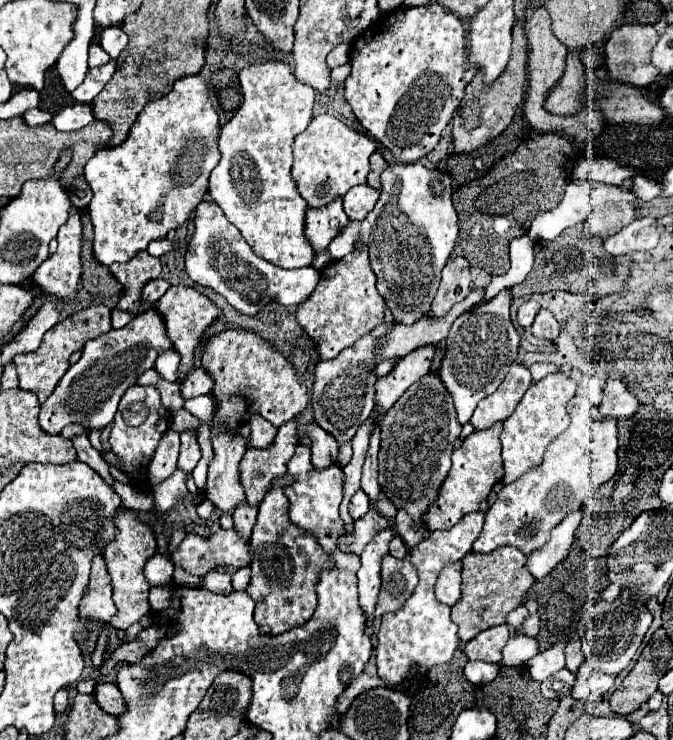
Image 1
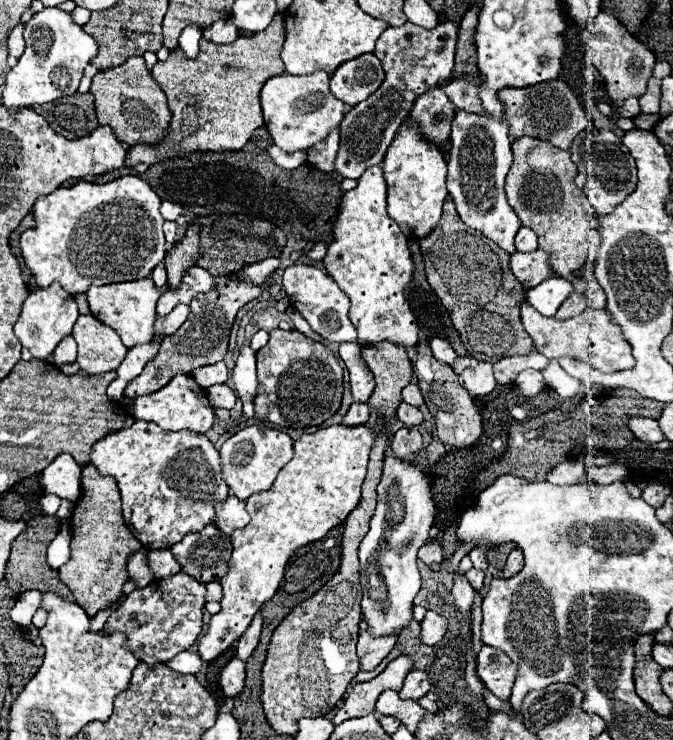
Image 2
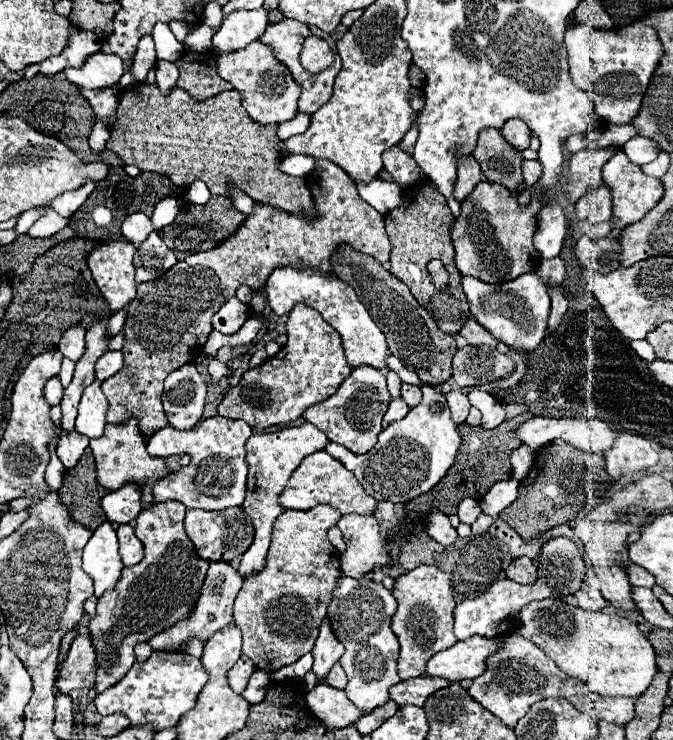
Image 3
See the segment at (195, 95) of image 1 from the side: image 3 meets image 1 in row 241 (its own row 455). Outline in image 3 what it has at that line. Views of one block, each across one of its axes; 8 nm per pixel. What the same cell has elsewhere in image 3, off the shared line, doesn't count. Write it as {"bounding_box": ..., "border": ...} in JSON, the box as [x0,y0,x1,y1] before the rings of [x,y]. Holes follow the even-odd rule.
{"bounding_box":[90,418,170,510],"border":[[[130,418],[122,424],[106,424],[104,436],[90,440],[90,448],[96,458],[96,472],[98,472],[98,484],[108,488],[110,492],[126,486],[128,482],[134,482],[142,490],[142,510],[152,508],[156,502],[152,498],[152,488],[158,480],[166,478],[170,474],[164,458],[154,458],[146,452],[146,442],[142,438],[142,432],[138,428],[138,418]]]}

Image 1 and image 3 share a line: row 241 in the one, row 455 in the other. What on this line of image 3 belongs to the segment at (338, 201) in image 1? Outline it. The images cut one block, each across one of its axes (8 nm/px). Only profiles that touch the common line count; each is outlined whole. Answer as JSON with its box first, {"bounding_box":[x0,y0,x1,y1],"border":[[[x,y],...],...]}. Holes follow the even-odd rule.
{"bounding_box":[282,450,378,514],"border":[[[318,450],[306,456],[306,460],[302,460],[302,464],[290,476],[290,482],[282,492],[282,506],[286,510],[310,510],[314,508],[314,504],[330,504],[332,508],[338,508],[342,514],[350,512],[370,514],[374,512],[378,502],[364,492],[362,484],[356,480],[352,472],[348,472],[342,466],[342,462],[332,458],[326,450]]]}

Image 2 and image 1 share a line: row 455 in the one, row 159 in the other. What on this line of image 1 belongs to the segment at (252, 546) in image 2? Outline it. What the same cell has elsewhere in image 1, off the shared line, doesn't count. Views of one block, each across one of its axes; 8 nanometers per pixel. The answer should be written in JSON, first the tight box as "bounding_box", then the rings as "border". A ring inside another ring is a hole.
{"bounding_box":[292,114,376,208],"border":[[[322,114],[310,120],[308,128],[294,140],[294,164],[292,176],[298,184],[300,196],[308,202],[308,206],[318,208],[336,196],[344,196],[352,186],[364,184],[370,172],[368,158],[376,152],[374,140],[366,134],[360,134],[348,128],[342,120]]]}

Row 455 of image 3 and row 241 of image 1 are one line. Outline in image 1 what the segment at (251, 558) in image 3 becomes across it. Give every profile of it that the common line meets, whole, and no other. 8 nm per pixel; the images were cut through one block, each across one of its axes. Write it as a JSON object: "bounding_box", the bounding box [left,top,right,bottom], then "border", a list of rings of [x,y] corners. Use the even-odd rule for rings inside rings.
{"bounding_box":[210,60,316,270],"border":[[[274,60],[244,66],[240,86],[242,104],[220,132],[222,158],[210,174],[212,200],[222,206],[228,222],[242,232],[256,256],[286,270],[312,266],[316,252],[304,234],[308,204],[298,194],[290,170],[292,144],[312,120],[316,92],[298,82],[288,64]]]}

